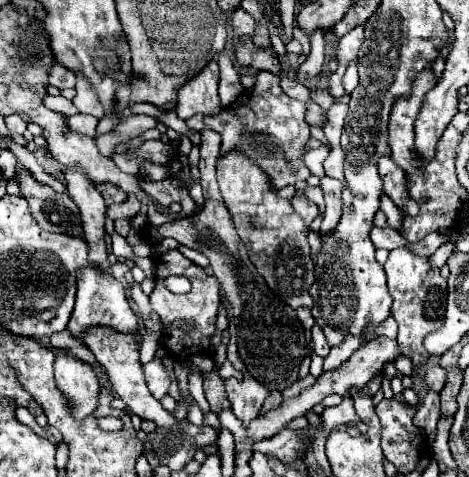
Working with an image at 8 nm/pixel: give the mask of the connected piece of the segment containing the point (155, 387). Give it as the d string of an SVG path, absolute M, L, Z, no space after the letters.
M153 360L151 364L145 364L143 368L145 368L145 382L147 382L149 392L151 392L157 400L168 394L171 380L169 380L163 364L161 364L159 360Z

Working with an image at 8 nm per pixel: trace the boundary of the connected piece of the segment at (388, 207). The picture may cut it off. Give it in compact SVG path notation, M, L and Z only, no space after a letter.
M383 196L383 198L381 198L381 210L383 210L383 214L387 216L389 226L391 226L393 230L397 230L397 232L403 232L403 228L401 228L401 224L403 224L403 214L399 214L399 208L391 202L389 196Z

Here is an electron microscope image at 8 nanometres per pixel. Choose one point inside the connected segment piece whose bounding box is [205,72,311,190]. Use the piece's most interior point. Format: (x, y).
(265, 125)

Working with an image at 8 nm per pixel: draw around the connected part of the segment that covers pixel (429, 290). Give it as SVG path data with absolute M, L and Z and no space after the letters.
M407 248L391 250L389 260L385 262L385 272L389 280L389 292L393 296L391 316L399 324L397 344L403 356L407 356L413 366L423 366L431 354L425 352L423 340L427 334L439 330L445 318L445 300L447 300L447 280L433 268L427 258L415 256Z

